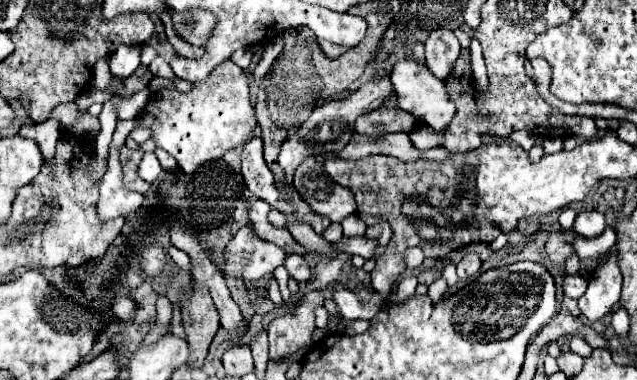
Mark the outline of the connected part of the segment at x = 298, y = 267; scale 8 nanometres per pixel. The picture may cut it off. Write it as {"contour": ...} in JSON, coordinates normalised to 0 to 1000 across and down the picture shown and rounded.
{"contour":[[[454,671],[451,692],[447,692],[454,724],[466,739],[476,739],[476,734],[488,734],[488,708],[482,697],[482,687],[473,676],[473,671]]]}

